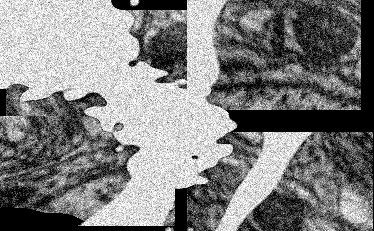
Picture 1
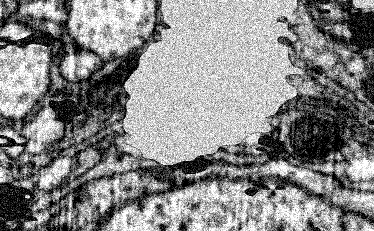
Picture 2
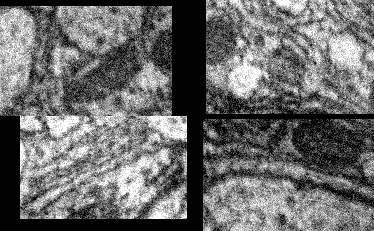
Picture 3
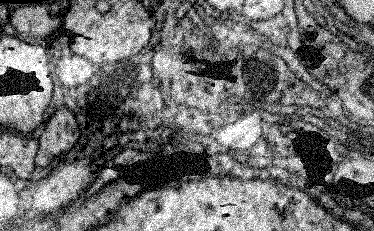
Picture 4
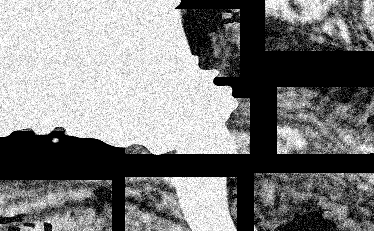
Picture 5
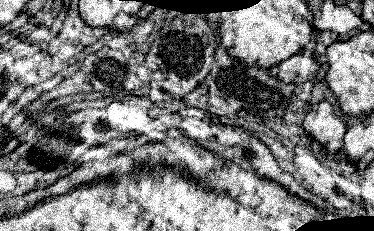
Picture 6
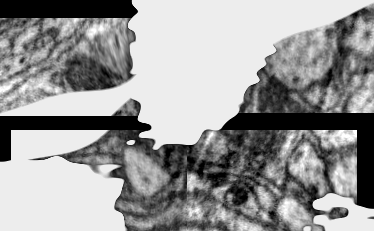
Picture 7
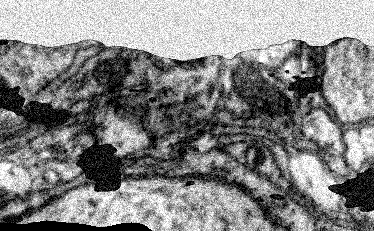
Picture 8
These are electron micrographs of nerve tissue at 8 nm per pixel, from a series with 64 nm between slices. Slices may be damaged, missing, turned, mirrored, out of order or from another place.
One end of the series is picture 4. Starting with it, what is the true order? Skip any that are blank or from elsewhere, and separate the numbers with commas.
4, 8, 7, 6, 2, 1, 3, 5

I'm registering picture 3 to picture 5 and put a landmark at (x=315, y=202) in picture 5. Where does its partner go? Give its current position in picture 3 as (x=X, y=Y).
(x=113, y=178)

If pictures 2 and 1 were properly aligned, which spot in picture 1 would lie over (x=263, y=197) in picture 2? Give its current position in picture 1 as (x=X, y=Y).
(x=281, y=100)

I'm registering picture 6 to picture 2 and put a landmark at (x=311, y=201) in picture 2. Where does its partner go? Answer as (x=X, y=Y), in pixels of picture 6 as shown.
(x=45, y=206)

